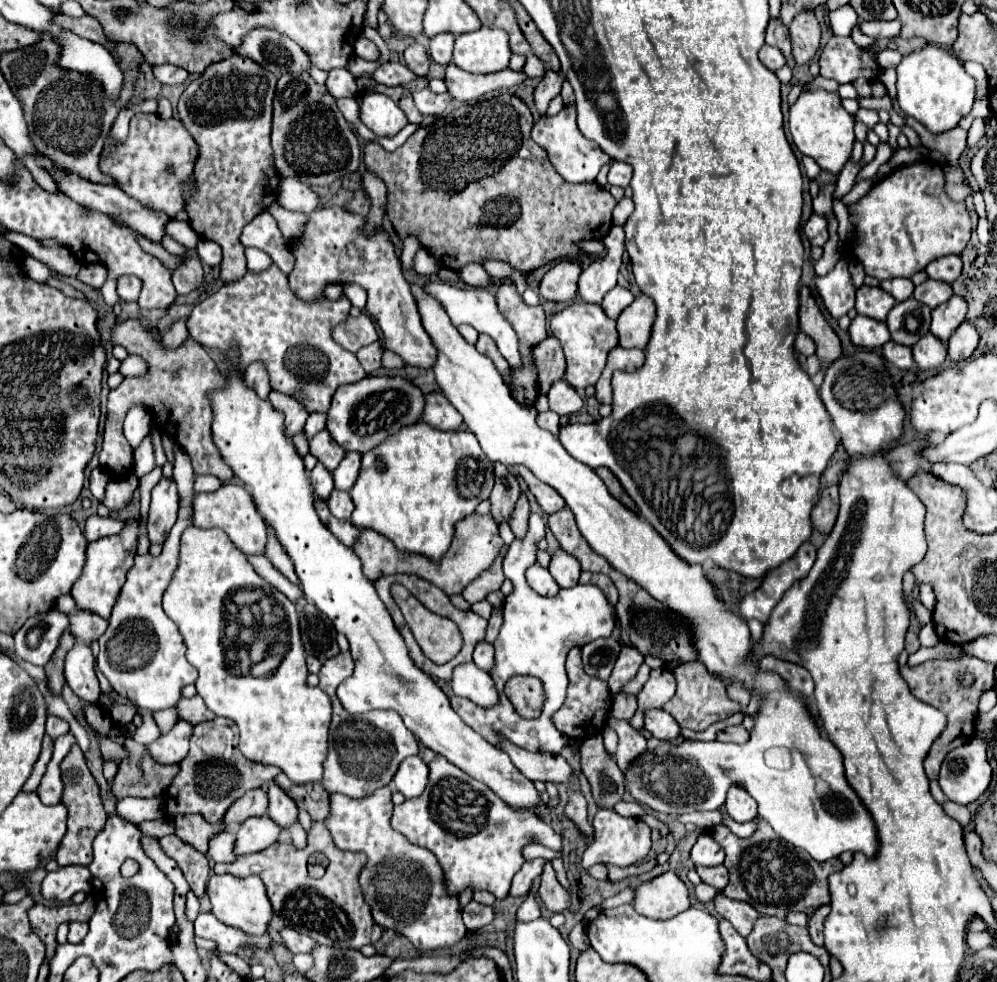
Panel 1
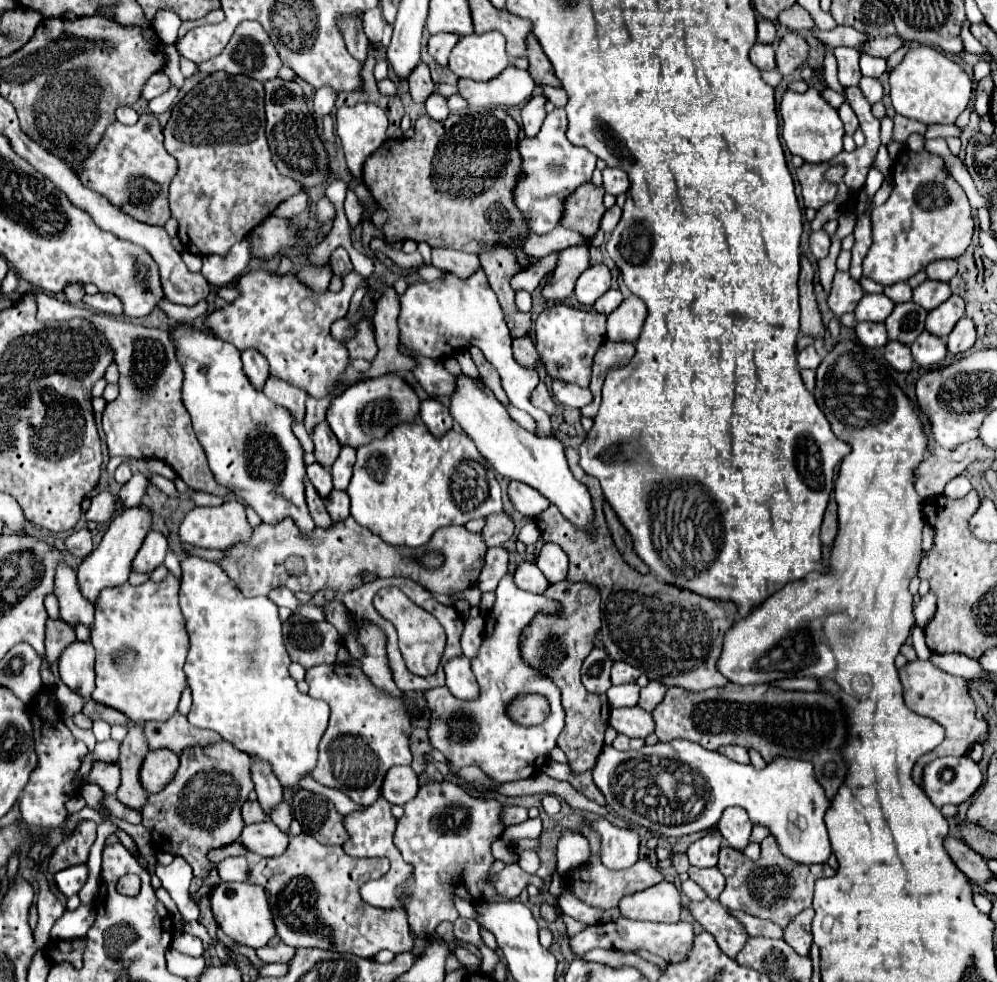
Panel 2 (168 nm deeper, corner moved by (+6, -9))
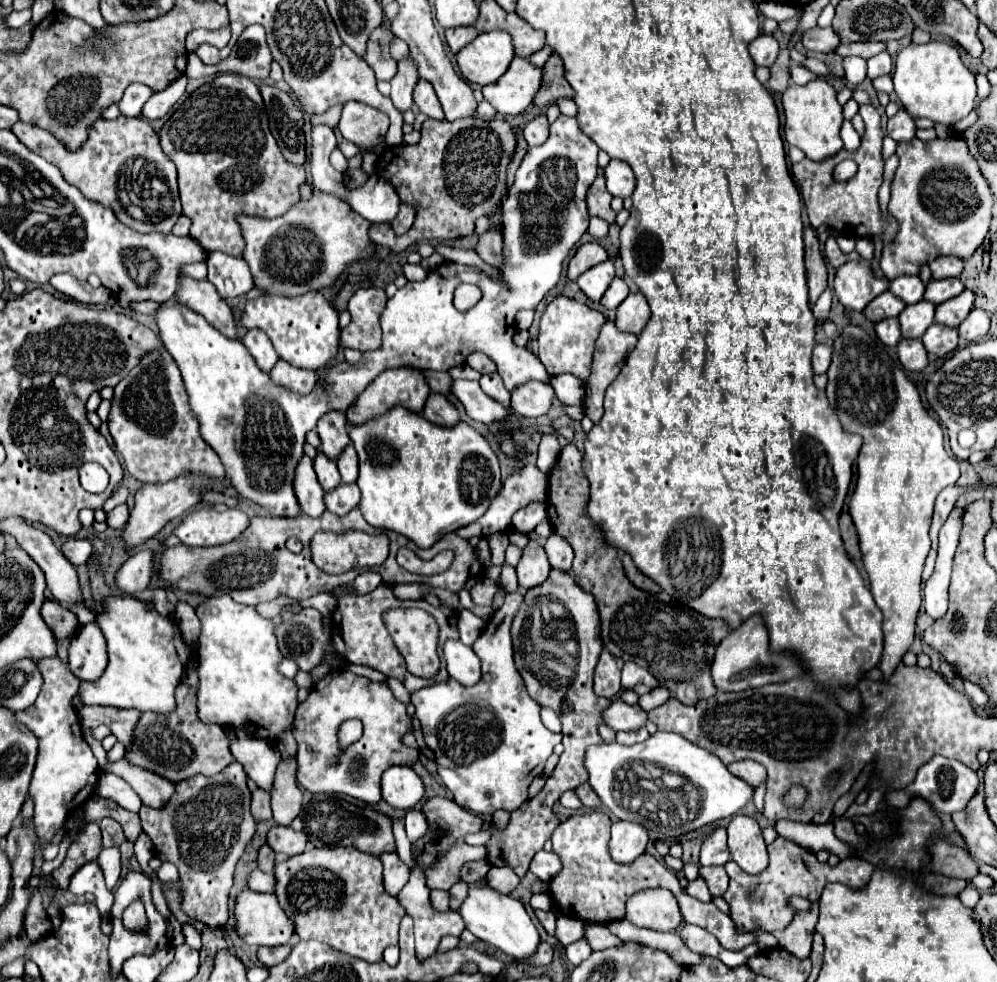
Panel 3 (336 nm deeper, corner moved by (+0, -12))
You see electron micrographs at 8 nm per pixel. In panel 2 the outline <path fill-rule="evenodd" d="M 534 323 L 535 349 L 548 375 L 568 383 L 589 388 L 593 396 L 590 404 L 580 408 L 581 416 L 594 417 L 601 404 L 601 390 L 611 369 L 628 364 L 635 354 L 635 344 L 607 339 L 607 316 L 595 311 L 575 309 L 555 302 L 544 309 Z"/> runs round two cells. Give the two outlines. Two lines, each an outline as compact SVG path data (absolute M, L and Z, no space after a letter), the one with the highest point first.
M555 302L544 309L534 323L535 349L548 375L568 383L589 388L593 359L607 339L607 316L595 311L575 309Z
M605 341L598 348L593 359L593 367L589 390L592 393L593 401L580 408L581 416L594 417L598 414L601 404L601 390L611 369L619 368L628 364L635 354L635 344L630 342Z

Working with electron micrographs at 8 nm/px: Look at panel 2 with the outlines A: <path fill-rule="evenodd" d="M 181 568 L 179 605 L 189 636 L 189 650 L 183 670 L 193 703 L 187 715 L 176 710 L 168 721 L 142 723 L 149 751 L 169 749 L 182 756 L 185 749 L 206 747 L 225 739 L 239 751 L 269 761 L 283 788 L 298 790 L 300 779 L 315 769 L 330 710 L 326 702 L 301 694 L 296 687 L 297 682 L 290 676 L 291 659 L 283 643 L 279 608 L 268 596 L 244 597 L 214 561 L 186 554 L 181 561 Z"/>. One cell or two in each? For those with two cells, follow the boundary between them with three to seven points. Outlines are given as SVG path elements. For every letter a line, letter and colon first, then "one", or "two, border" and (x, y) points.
A: two, border (186, 715), (185, 717), (191, 724), (199, 728), (213, 730), (221, 738)

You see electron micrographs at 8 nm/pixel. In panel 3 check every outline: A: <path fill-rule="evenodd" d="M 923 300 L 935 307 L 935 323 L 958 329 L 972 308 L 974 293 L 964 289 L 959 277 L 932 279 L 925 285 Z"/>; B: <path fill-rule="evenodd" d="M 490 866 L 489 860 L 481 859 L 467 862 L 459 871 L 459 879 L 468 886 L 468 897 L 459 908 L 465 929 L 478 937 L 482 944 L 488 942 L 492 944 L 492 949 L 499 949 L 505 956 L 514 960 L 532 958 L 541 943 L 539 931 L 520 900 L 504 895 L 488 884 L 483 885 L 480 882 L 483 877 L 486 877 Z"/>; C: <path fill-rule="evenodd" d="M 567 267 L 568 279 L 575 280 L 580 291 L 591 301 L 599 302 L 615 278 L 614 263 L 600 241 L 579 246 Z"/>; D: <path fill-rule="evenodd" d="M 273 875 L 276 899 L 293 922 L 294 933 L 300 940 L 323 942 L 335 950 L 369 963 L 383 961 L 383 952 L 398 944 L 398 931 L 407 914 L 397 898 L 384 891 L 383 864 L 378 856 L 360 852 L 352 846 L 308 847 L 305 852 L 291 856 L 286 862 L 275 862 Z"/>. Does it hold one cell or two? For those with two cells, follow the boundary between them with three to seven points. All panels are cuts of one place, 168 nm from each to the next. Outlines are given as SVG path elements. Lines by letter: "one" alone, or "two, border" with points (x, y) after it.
A: two, border (965, 289), (950, 299), (935, 307)
B: one
C: two, border (610, 257), (593, 265), (575, 280)
D: one

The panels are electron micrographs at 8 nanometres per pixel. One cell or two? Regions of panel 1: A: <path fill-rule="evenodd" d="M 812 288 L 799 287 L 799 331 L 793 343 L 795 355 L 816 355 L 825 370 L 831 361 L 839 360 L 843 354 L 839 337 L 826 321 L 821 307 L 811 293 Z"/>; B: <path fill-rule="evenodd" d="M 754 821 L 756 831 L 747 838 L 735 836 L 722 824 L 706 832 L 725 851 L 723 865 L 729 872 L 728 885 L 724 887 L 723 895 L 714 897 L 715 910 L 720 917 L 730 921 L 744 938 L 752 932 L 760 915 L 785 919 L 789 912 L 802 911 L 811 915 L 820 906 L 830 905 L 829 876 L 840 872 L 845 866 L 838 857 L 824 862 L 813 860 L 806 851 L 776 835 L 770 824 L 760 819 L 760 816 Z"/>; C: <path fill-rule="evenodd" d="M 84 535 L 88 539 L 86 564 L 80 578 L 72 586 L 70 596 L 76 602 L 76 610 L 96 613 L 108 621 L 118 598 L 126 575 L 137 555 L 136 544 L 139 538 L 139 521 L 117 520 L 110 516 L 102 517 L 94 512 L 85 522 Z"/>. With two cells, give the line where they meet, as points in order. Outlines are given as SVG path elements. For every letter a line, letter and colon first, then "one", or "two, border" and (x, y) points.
A: two, border (799, 331), (803, 331), (811, 339), (815, 347), (815, 354)
B: two, border (723, 895), (747, 901), (760, 914)
C: two, border (127, 521), (118, 533), (94, 539), (89, 543)

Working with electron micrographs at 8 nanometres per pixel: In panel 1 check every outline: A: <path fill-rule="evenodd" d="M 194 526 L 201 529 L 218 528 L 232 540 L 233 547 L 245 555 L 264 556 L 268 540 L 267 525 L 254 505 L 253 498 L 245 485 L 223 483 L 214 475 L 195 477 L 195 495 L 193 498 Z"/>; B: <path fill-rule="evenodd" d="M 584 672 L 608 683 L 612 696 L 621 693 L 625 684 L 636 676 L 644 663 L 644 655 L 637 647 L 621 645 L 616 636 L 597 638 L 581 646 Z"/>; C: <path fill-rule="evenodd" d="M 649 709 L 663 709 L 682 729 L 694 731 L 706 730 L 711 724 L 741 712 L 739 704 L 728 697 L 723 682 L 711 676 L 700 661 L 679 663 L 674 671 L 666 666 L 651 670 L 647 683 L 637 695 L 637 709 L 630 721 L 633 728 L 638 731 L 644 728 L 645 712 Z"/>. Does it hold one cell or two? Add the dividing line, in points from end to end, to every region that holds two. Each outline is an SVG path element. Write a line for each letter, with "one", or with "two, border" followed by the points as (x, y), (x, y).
A: two, border (222, 482), (214, 491), (195, 493)
B: two, border (623, 645), (616, 656), (607, 681)
C: two, border (673, 671), (672, 674), (676, 684), (675, 691), (663, 708)

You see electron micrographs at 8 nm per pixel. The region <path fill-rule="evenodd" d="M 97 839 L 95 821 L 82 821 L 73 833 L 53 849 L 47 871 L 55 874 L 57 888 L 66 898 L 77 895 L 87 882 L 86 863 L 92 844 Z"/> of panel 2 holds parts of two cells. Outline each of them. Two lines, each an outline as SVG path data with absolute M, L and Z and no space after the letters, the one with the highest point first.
M82 821L73 833L53 849L49 857L47 871L56 874L63 869L87 863L89 851L97 839L97 826L95 821Z
M82 864L59 871L55 874L55 881L59 891L66 898L70 898L81 891L82 886L87 882L87 877L89 877L89 870L86 864Z

